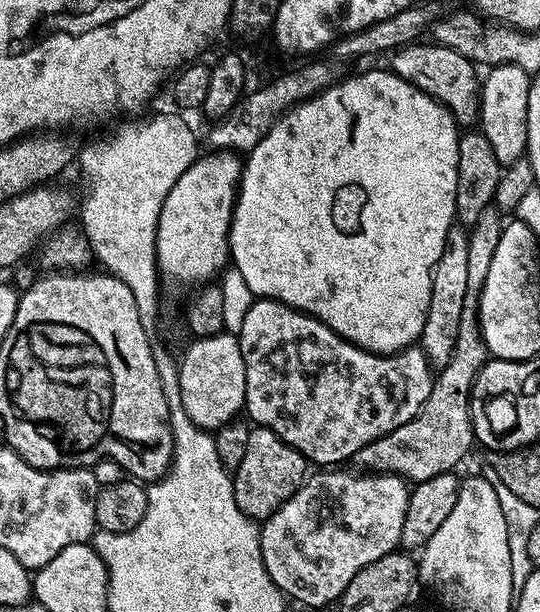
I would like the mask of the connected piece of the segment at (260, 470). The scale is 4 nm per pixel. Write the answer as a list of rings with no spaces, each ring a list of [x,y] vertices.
[[[260,427],[250,428],[247,452],[243,454],[239,467],[231,473],[235,503],[239,503],[239,511],[258,523],[264,523],[271,514],[279,511],[279,507],[283,507],[283,503],[287,503],[287,499],[291,499],[291,495],[295,495],[295,491],[299,491],[307,476],[305,468],[305,456],[295,451],[295,447],[283,443],[283,439],[275,435],[275,431]]]

